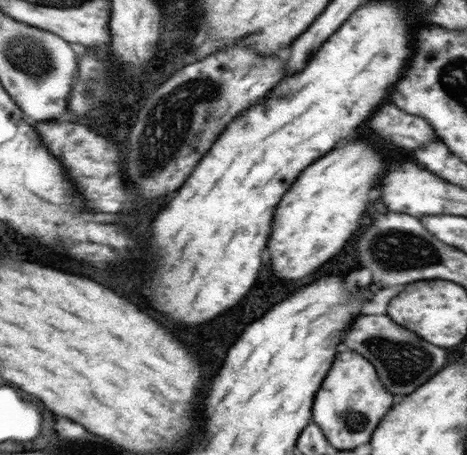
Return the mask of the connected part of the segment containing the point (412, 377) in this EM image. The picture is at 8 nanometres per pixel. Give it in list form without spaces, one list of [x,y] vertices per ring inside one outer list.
[[[358,316],[346,334],[346,346],[368,358],[378,372],[380,382],[390,394],[410,394],[426,380],[430,380],[440,368],[446,366],[448,352],[438,348],[414,332],[402,328],[400,324],[392,322],[388,316]]]

